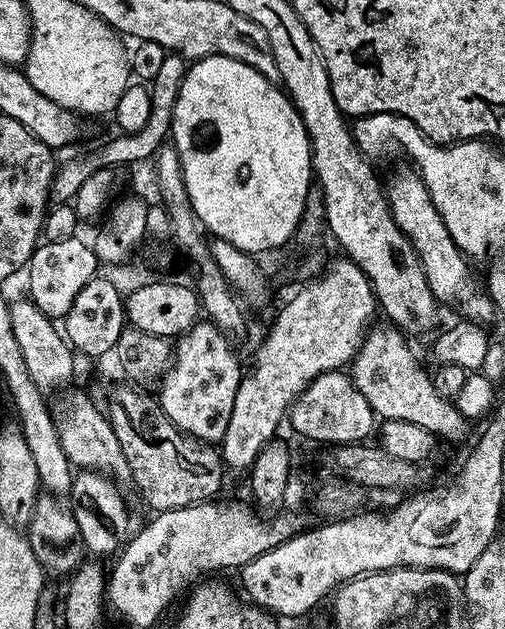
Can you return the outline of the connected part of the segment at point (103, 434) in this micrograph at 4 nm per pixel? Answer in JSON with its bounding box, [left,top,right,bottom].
[56,391,130,482]

